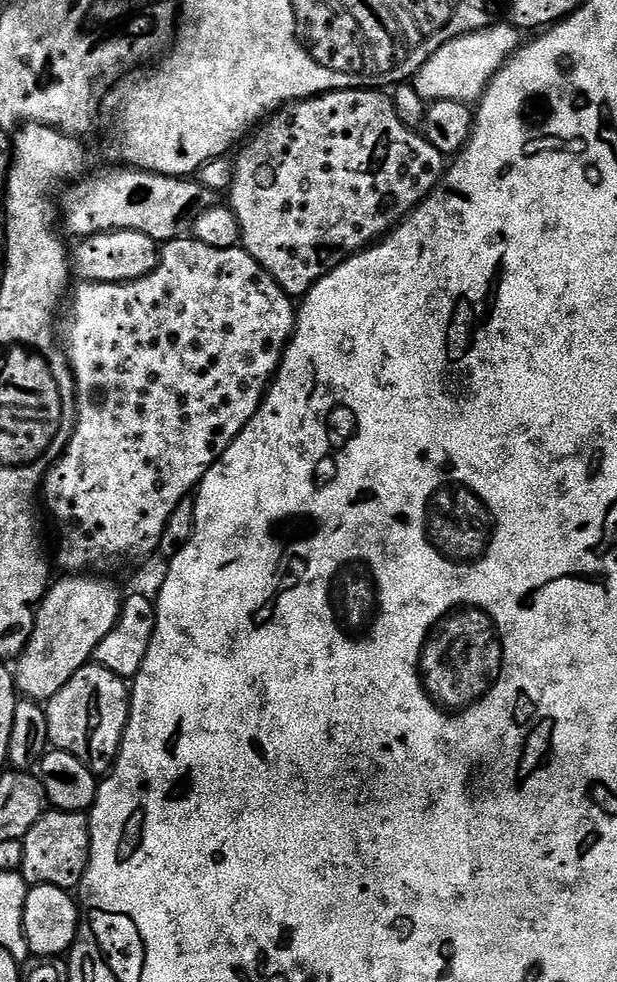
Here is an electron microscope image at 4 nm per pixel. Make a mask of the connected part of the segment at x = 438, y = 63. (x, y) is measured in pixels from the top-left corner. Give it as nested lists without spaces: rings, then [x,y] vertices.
[[[497,22],[491,28],[483,28],[465,36],[454,38],[420,67],[414,77],[414,87],[425,102],[445,100],[462,102],[472,106],[483,96],[488,83],[498,74],[498,70],[521,47],[521,29],[510,22]]]

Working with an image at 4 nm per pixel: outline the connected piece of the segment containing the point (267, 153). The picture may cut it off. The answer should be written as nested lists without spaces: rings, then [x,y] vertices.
[[[367,88],[323,92],[320,96],[311,96],[309,100],[297,100],[294,104],[285,104],[280,111],[273,112],[263,121],[262,126],[255,129],[254,135],[235,153],[235,156],[232,183],[227,189],[226,197],[228,196],[227,203],[240,227],[239,243],[245,252],[250,253],[271,274],[278,282],[278,286],[282,286],[284,293],[293,298],[307,296],[312,285],[335,270],[344,261],[346,254],[355,254],[387,236],[408,213],[413,212],[427,196],[432,195],[440,185],[440,177],[446,171],[445,156],[434,150],[434,146],[430,146],[430,142],[426,142],[419,131],[404,125],[402,118],[398,118],[394,110],[391,95]]]

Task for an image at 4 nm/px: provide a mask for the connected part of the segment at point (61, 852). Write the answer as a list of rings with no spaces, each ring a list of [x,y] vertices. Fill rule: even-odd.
[[[45,811],[23,838],[20,872],[29,885],[49,884],[69,890],[79,889],[90,858],[88,816],[83,812]]]

